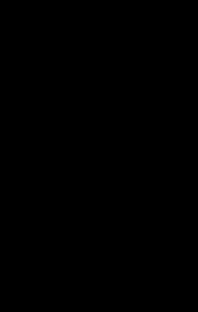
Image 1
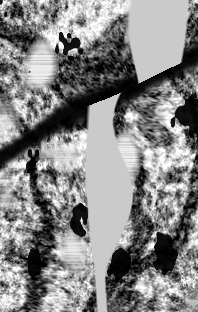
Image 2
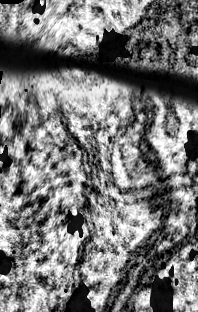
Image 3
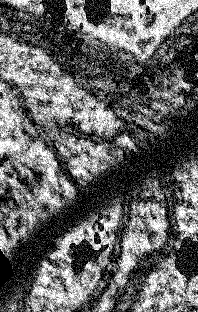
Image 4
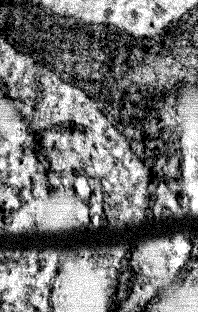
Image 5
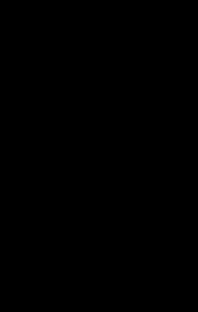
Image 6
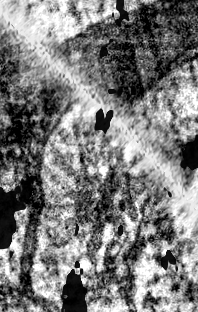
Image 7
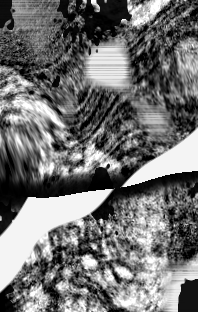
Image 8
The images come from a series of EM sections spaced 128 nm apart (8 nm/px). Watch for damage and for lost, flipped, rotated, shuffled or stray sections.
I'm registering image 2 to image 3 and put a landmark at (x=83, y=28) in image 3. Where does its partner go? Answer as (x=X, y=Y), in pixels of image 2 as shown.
(x=78, y=30)

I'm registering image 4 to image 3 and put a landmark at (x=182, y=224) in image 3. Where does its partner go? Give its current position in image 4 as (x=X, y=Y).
(x=141, y=222)

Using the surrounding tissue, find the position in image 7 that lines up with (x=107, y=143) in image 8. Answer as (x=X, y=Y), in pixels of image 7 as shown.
(x=73, y=113)

